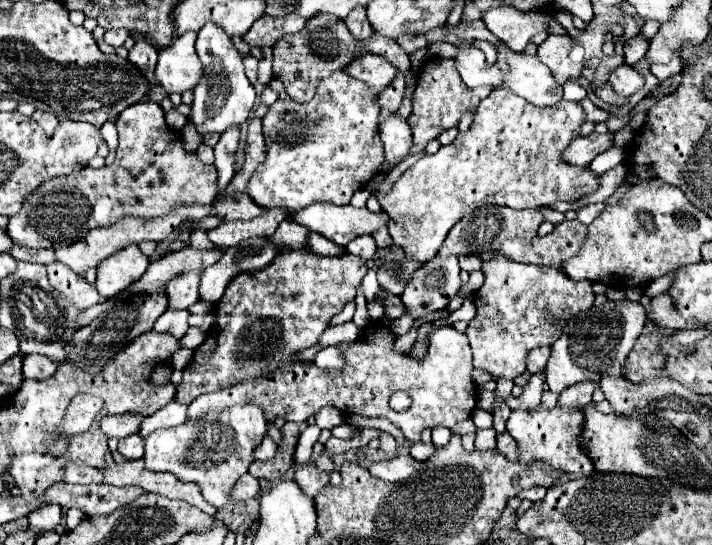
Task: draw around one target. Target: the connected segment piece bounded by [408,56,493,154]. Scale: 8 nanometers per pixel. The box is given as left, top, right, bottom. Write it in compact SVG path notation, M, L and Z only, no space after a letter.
M432 56L420 76L418 76L418 84L416 84L416 90L414 90L414 96L412 96L412 102L414 102L414 108L412 108L412 114L410 114L410 126L412 126L412 138L414 138L414 146L412 146L412 154L420 152L426 148L426 144L430 140L436 140L442 132L440 132L440 126L444 130L448 128L456 128L460 118L468 112L474 112L480 104L480 100L484 100L493 88L489 86L480 86L476 88L468 88L456 66L454 66L454 60L452 58L438 58L438 56Z

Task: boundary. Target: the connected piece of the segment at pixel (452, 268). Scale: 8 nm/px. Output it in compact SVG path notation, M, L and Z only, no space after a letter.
M436 256L414 272L400 300L408 316L424 318L430 312L444 310L448 302L458 294L460 284L458 256Z

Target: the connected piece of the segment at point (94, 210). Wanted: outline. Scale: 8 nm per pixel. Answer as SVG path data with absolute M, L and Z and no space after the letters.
M138 102L126 112L122 112L116 120L120 146L116 152L116 160L110 166L104 166L100 170L84 168L78 174L72 176L58 176L54 180L46 180L46 184L38 186L24 202L18 214L14 214L8 222L8 236L14 244L28 246L28 248L58 248L58 246L70 246L86 232L102 226L112 226L118 220L126 216L138 216L138 218L156 218L172 212L178 204L212 204L218 194L218 172L214 166L206 166L198 160L196 154L188 154L184 150L184 142L180 132L174 132L166 120L160 104L154 102Z

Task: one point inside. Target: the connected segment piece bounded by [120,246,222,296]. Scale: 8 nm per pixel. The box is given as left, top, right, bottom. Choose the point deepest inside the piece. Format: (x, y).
(159, 273)

